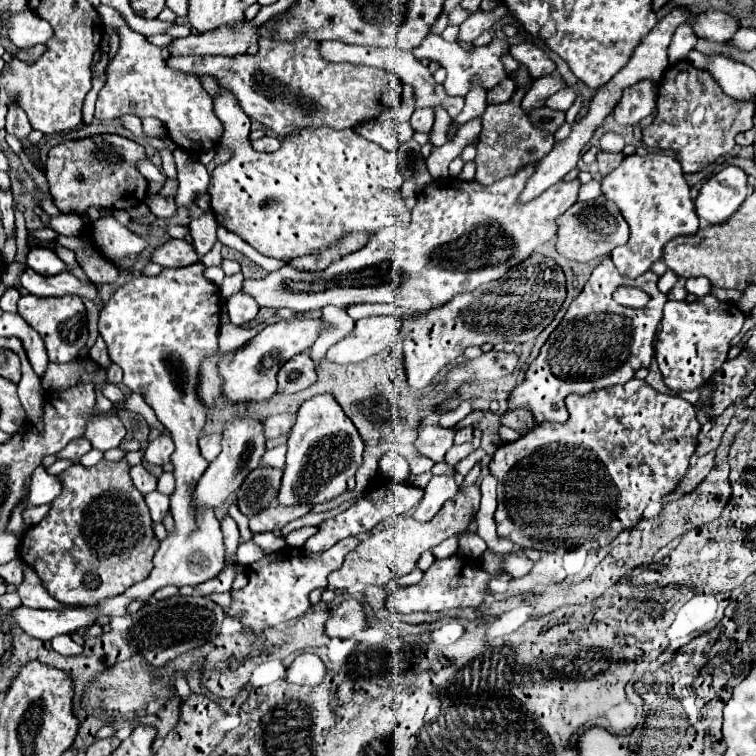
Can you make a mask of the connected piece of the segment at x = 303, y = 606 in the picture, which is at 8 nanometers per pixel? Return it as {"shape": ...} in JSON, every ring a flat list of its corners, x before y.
{"shape":[[346,538,336,542,332,548,320,552,320,554,310,554,304,548,282,548,274,554,268,554,256,562,252,562,246,568,248,584,242,590,230,590,232,594,232,604,226,610,228,616,240,618,240,624,244,626,246,632,260,634,270,626,276,626,280,622,288,622,292,618,302,616,312,604,308,600,308,594,314,588,326,588,328,580,326,576,342,566,342,560,346,558,348,552,352,552,358,546,356,538]]}

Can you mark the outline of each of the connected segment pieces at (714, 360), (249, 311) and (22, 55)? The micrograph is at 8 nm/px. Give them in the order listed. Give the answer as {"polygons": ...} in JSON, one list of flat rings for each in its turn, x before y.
{"polygons":[[[714,296,696,298,694,302,668,302,654,346,654,358,664,384,676,394,702,388,702,382,724,364,730,342,742,330,742,324,742,312,732,302,720,302]],[[242,292,230,296,226,300,226,306,228,306,230,322,236,326,248,324,258,314,258,304,254,304,254,300,250,300,250,296,242,296]],[[40,44,40,46,32,46,32,48,26,48,26,50,20,50,20,52,16,54,16,58,26,60,26,64,28,64,28,62,36,62,44,52,46,52,46,46]]]}

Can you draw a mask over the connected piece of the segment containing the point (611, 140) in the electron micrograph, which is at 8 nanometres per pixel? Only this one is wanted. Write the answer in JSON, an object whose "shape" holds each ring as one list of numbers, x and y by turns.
{"shape":[[604,132,600,138,600,148,606,152,622,152,624,138,616,132]]}

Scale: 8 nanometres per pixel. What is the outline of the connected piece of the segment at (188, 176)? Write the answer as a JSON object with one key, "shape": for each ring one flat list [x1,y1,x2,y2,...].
{"shape":[[180,148,174,150,174,160,178,168,178,194,176,204,178,206,190,206,196,198,196,194,208,192,210,174,202,162,190,162,188,154]]}

